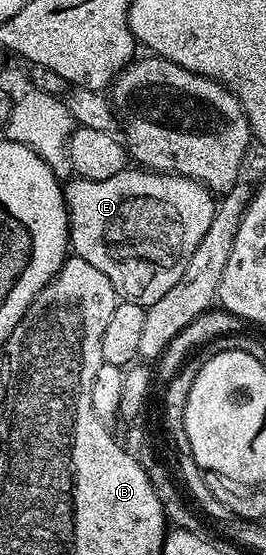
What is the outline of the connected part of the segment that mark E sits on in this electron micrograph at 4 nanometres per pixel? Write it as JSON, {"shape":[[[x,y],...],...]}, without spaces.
{"shape":[[[127,167],[119,171],[119,175],[111,175],[111,179],[73,179],[64,186],[65,210],[69,212],[69,244],[72,252],[78,257],[87,259],[91,267],[96,267],[98,271],[103,271],[107,279],[111,279],[111,287],[115,287],[118,298],[121,301],[130,301],[136,305],[148,306],[156,303],[175,283],[179,283],[179,275],[183,275],[183,270],[187,268],[187,263],[191,263],[191,255],[195,255],[195,247],[199,247],[199,239],[203,239],[203,234],[207,227],[211,227],[211,215],[215,215],[217,201],[214,194],[198,181],[192,181],[190,177],[180,177],[177,173],[158,173],[150,171],[144,167]]]}

